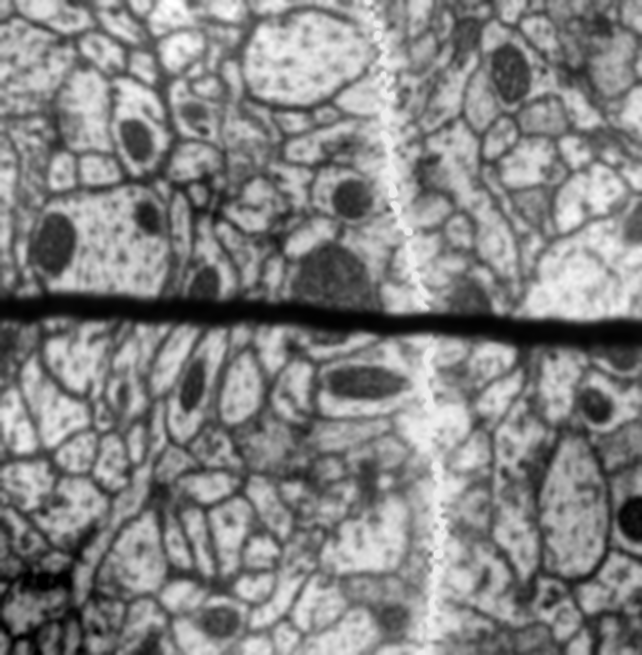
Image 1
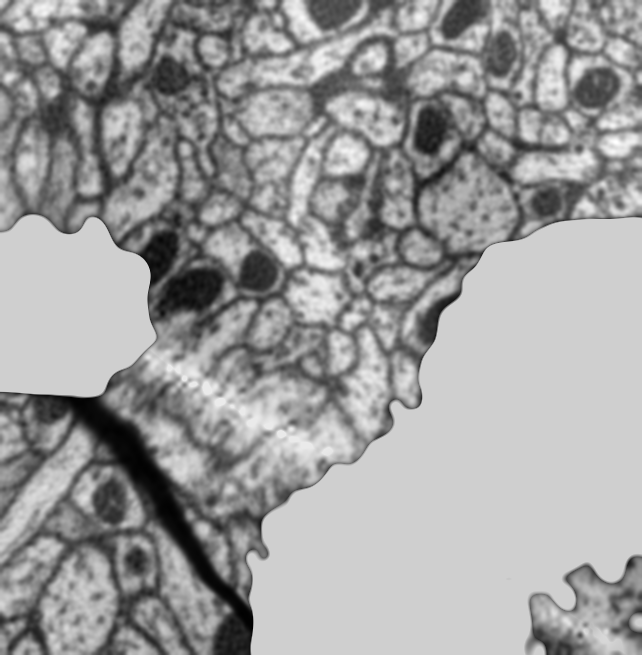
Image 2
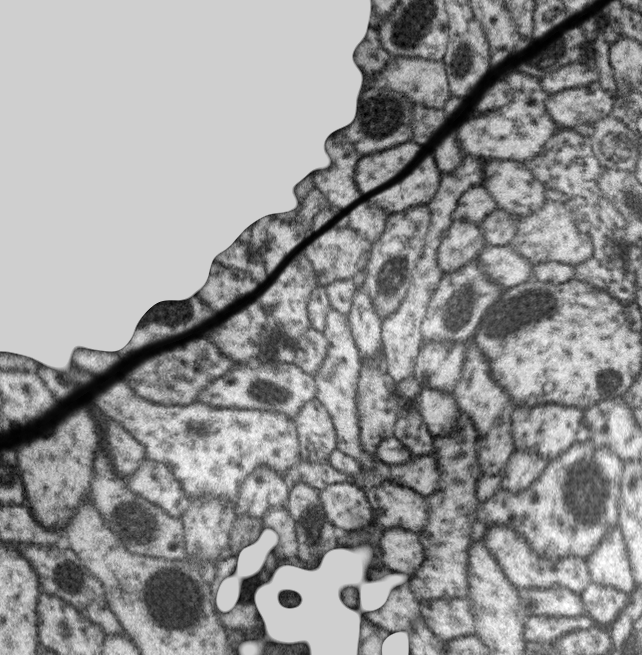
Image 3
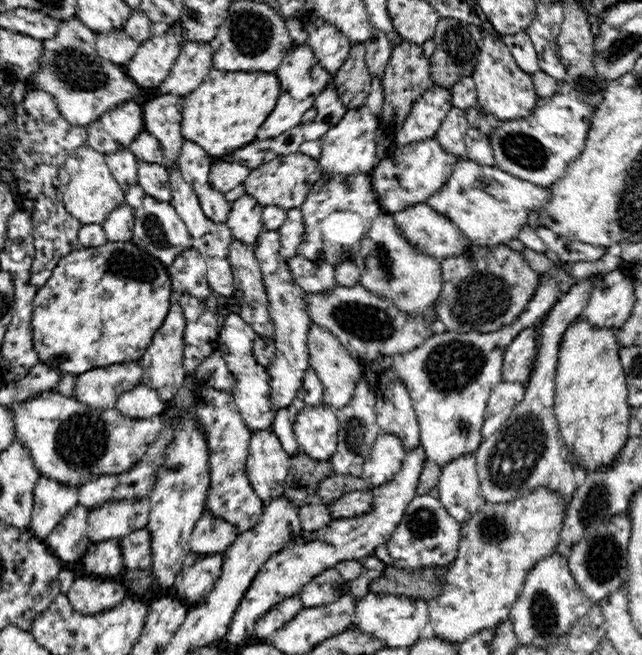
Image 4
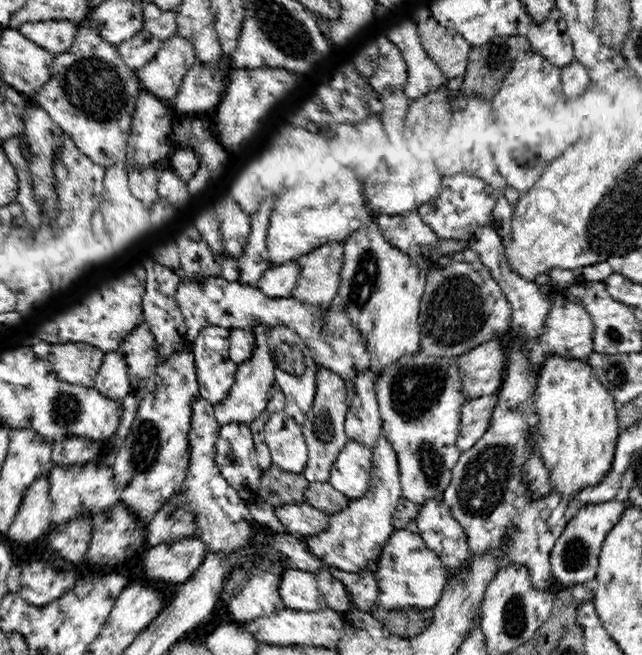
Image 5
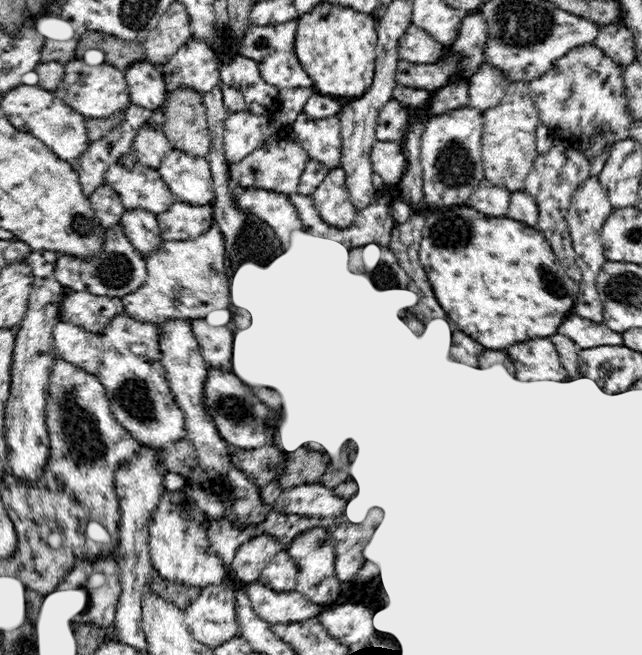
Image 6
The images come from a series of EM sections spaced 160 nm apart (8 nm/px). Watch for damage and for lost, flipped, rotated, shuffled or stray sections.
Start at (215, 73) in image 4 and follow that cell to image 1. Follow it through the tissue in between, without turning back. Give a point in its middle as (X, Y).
(298, 59)

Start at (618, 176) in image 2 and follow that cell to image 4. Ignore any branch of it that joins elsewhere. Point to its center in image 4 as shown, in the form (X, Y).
(44, 135)

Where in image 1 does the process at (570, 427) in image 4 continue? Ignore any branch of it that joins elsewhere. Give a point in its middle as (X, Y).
(572, 511)

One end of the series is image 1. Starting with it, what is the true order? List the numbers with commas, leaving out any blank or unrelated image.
1, 6, 5, 4, 3, 2

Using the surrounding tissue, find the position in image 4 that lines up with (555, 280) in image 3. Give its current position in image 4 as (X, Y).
(93, 244)

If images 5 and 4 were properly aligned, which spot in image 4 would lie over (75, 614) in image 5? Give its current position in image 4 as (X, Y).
(130, 611)

